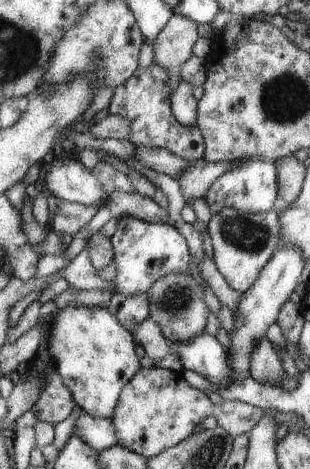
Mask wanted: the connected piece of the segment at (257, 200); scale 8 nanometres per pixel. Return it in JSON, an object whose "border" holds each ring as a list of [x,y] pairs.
{"border":[[[263,158],[237,162],[231,170],[221,174],[205,194],[212,214],[217,214],[223,208],[235,208],[241,212],[260,214],[274,209],[276,198],[280,194],[279,172],[275,163],[264,161]]]}

